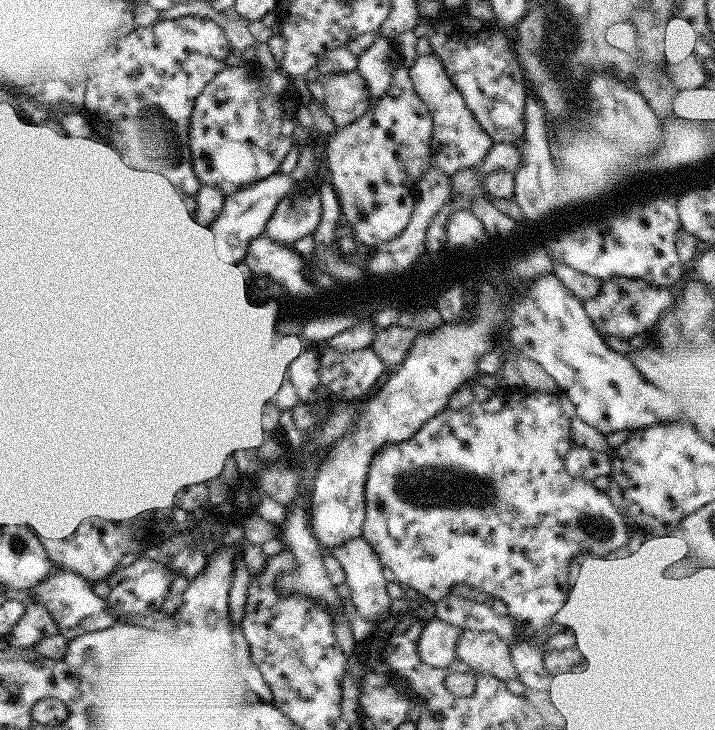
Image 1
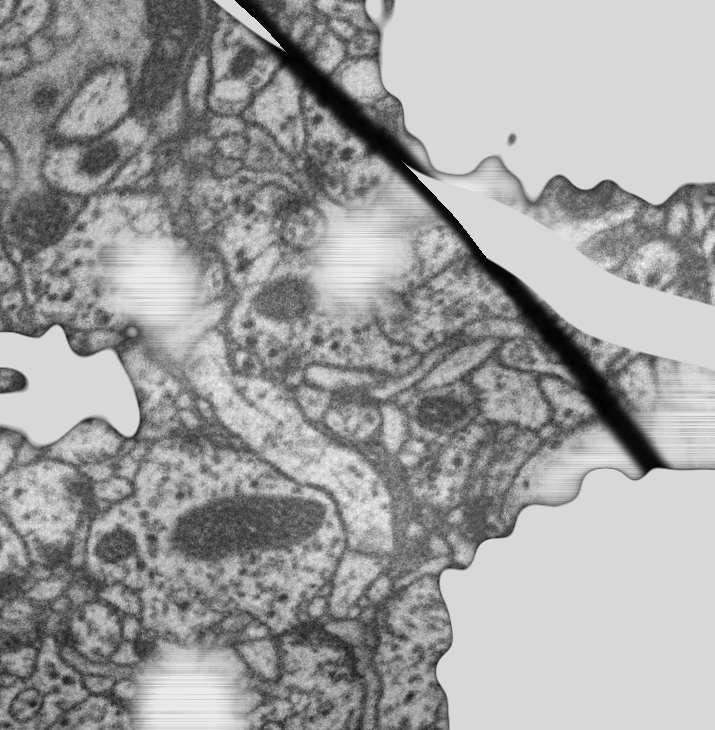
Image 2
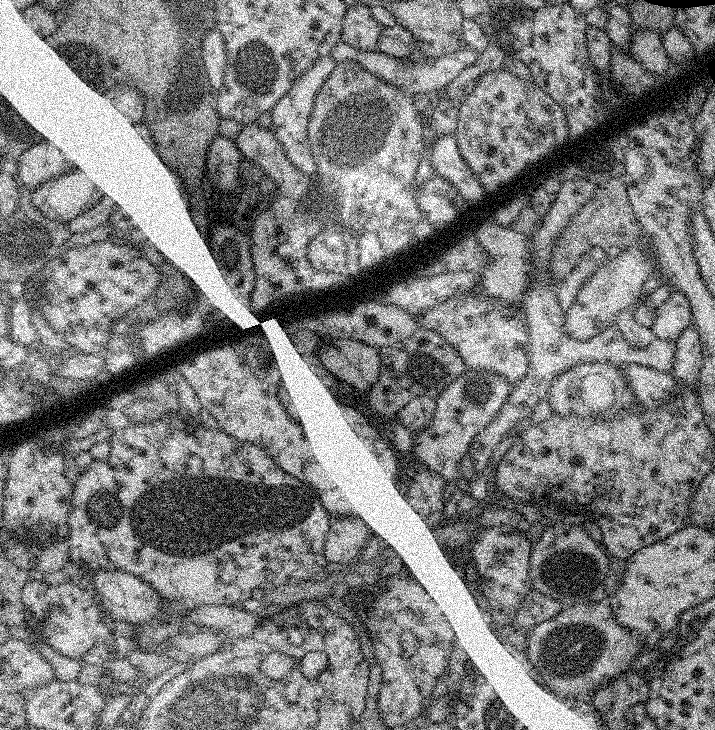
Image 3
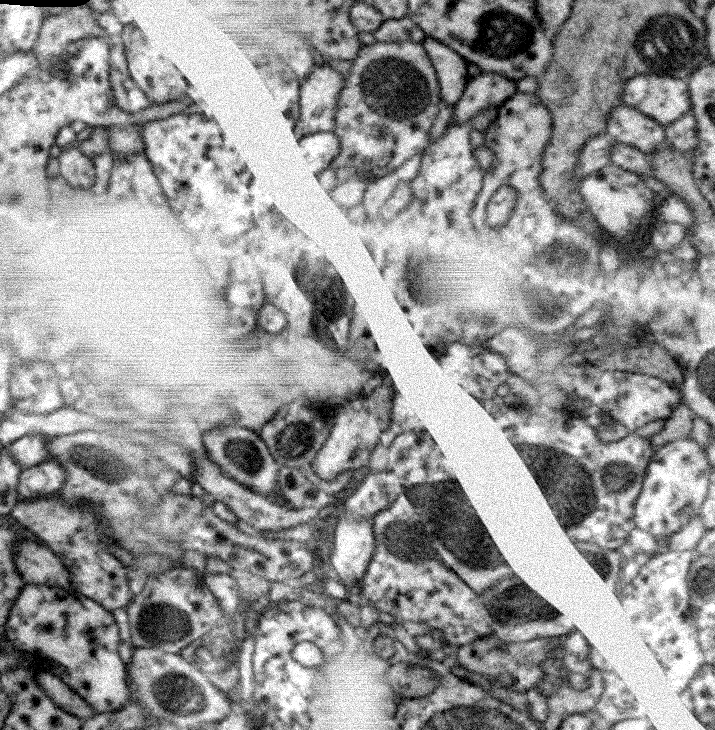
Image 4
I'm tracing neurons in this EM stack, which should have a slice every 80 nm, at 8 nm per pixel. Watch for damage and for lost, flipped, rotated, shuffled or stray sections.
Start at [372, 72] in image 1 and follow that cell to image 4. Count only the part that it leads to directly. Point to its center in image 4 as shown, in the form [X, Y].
[390, 0]

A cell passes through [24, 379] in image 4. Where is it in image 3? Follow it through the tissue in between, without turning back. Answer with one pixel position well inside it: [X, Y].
[671, 319]

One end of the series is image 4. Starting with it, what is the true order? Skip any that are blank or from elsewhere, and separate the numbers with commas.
4, 3, 2, 1

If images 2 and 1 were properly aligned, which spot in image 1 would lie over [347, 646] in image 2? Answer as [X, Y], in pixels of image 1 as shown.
[364, 631]

